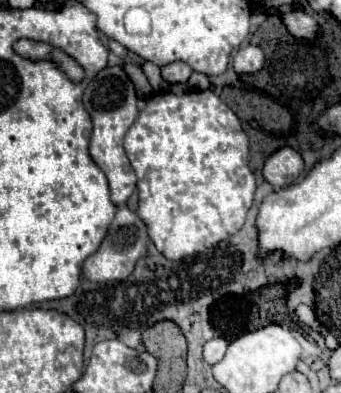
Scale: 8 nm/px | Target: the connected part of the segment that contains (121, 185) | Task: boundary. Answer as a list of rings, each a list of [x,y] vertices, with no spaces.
[[[106,67],[102,69],[86,87],[84,91],[84,107],[94,121],[94,131],[90,137],[90,157],[94,163],[104,171],[110,183],[110,197],[116,207],[122,207],[132,191],[136,189],[136,175],[134,169],[124,153],[124,135],[132,127],[138,117],[136,107],[136,91],[130,77],[124,73],[122,67]]]

